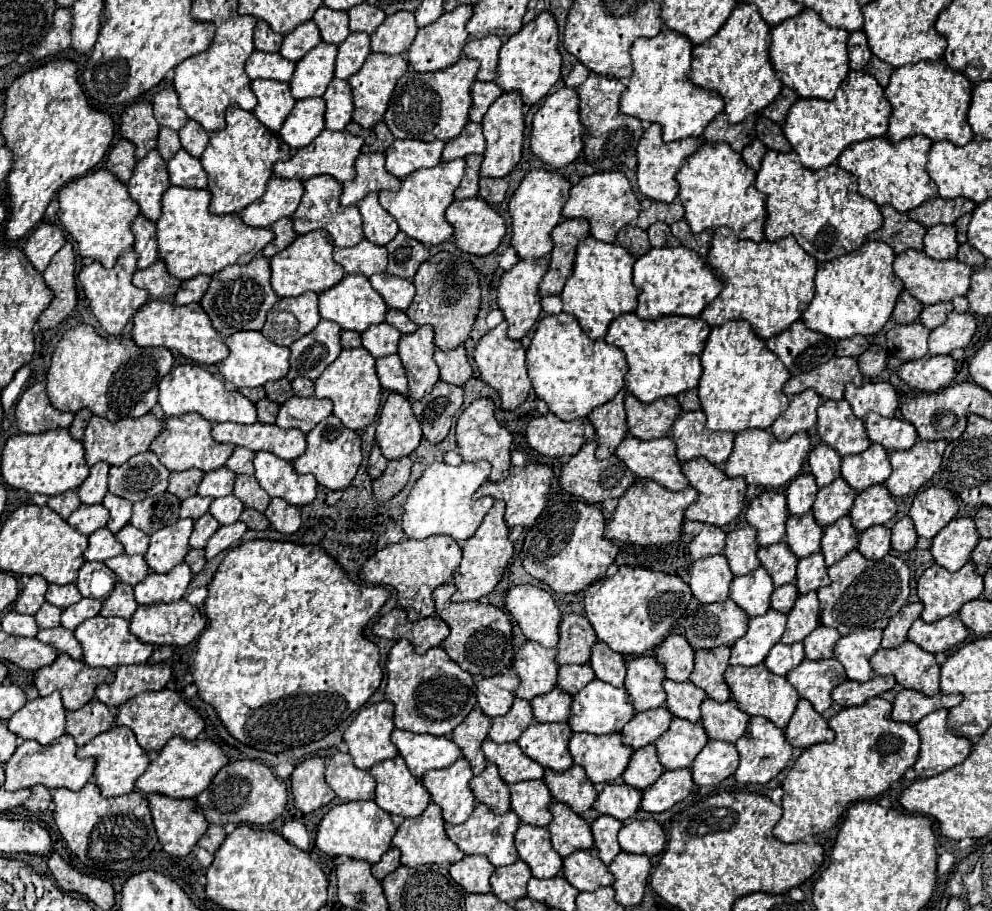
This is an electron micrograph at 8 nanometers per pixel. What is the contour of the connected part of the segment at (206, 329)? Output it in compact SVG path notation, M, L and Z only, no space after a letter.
M151 300L143 304L137 314L133 316L133 330L131 330L133 342L141 348L145 346L163 346L167 350L177 350L183 358L211 366L219 364L221 360L227 358L229 348L225 346L223 338L209 326L209 318L205 318L201 304L185 304L185 306L175 306L171 302L163 300Z

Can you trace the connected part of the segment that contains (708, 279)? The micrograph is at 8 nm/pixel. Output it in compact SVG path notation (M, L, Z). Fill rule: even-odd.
M651 248L647 254L643 254L635 266L633 266L633 286L637 288L637 308L635 314L651 320L651 318L661 318L661 316L699 316L701 310L721 292L721 282L713 278L713 272L709 266L705 266L705 260L689 248Z

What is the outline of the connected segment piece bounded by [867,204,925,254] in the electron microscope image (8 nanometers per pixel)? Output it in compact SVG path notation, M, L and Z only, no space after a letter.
M885 204L881 206L883 214L883 226L867 236L867 240L879 240L889 244L897 254L905 252L909 248L923 250L923 236L925 228L917 222L913 222L907 214L897 212L893 206Z

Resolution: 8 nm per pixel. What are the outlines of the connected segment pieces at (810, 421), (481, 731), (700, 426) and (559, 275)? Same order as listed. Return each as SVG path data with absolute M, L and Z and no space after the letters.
M805 390L791 398L789 408L773 422L769 428L771 434L777 440L789 440L793 434L801 430L811 430L815 426L815 410L821 404L821 396L817 396L813 390Z
M471 710L467 718L451 732L451 740L461 748L463 758L469 760L473 774L479 776L485 770L485 756L481 754L481 742L487 738L491 720L481 710Z
M701 410L681 412L671 428L671 438L677 444L679 462L703 456L711 464L721 466L733 450L733 434L711 432L705 426L705 414Z
M563 220L551 230L553 250L551 250L549 270L539 284L541 296L561 294L563 284L573 270L575 246L587 236L589 236L589 224L585 220Z

